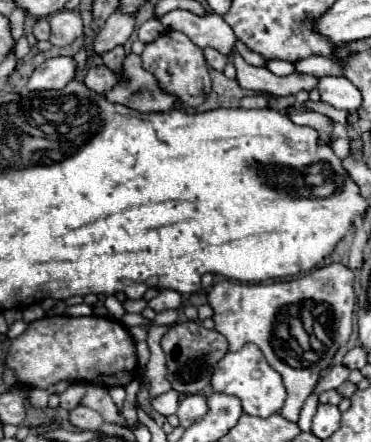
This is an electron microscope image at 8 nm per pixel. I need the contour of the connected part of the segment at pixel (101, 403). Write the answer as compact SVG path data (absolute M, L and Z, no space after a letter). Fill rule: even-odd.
M88 383L86 385L86 395L82 397L80 401L82 407L90 407L94 411L98 411L104 421L122 421L122 425L126 425L126 421L122 417L118 417L118 409L112 401L112 397L108 395L108 391L100 385L94 385L94 383Z

